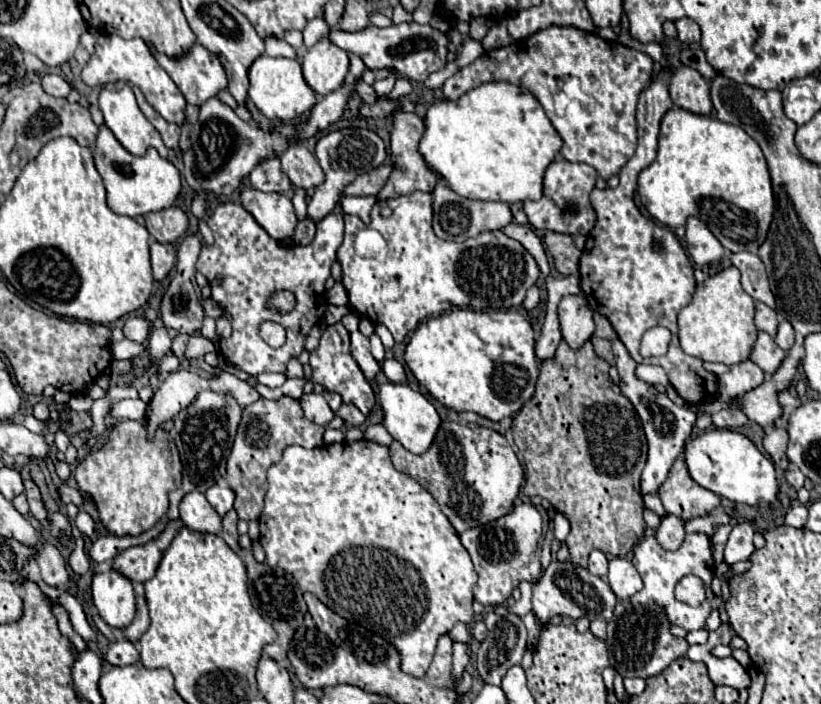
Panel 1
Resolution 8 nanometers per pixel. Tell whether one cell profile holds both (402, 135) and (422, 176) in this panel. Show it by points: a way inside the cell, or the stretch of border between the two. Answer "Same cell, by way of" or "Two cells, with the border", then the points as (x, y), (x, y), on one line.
Same cell, by way of (412, 156)

